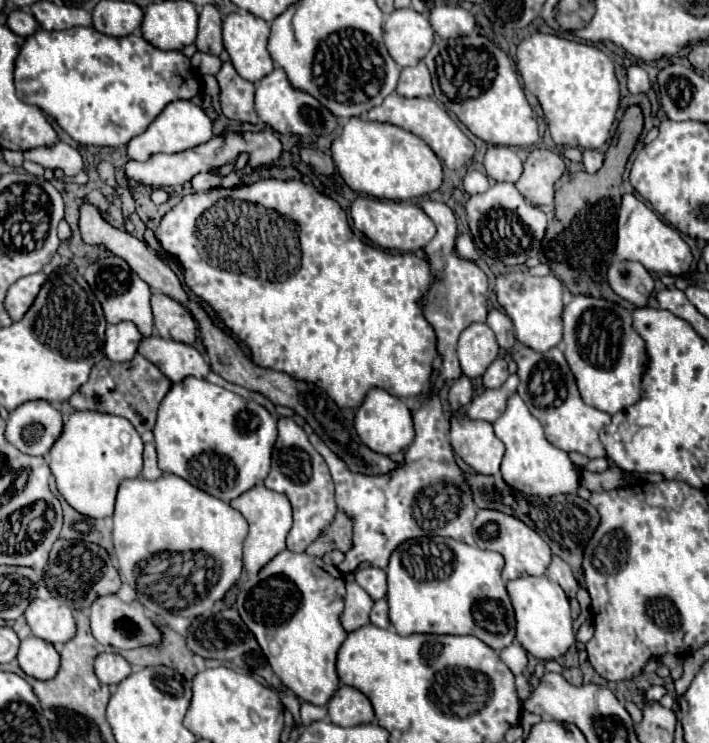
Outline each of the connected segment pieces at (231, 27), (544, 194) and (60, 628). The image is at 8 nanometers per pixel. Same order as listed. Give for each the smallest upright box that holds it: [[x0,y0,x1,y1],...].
[[222,12,274,82],[516,148,566,204],[26,598,76,644]]

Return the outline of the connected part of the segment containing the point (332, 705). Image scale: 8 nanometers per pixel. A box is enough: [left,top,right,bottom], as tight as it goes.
[328,686,374,726]

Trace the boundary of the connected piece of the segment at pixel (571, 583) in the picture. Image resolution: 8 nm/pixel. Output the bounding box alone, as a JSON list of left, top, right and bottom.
[546,556,578,598]

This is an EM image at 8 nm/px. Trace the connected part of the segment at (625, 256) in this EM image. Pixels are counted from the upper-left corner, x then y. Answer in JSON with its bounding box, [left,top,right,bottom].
[616,193,692,276]

